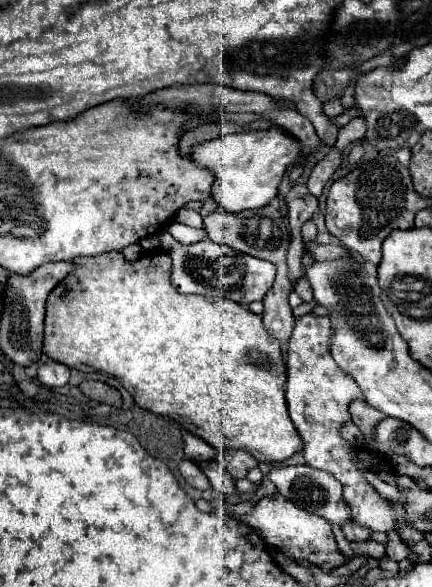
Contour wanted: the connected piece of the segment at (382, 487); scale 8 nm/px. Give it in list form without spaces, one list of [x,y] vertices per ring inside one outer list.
[[[366,472],[367,481],[379,492],[379,494],[387,499],[392,499],[400,504],[404,503],[403,496],[395,485],[383,482],[376,474]]]

